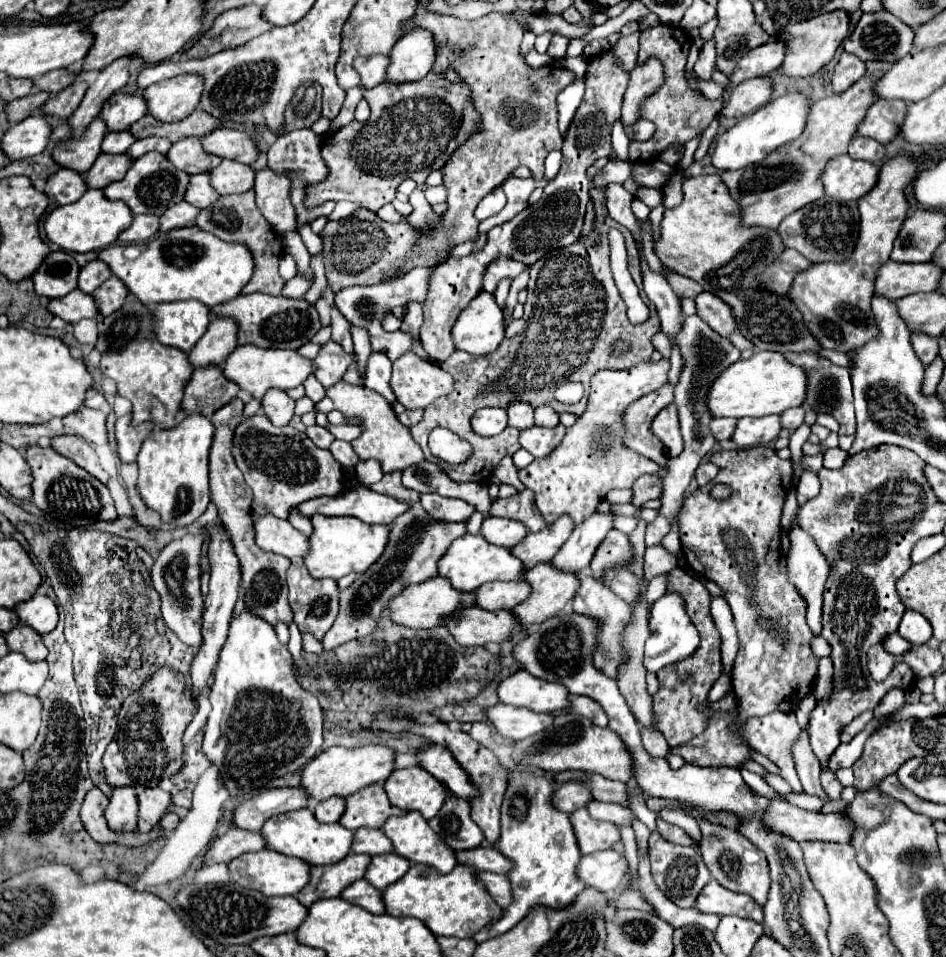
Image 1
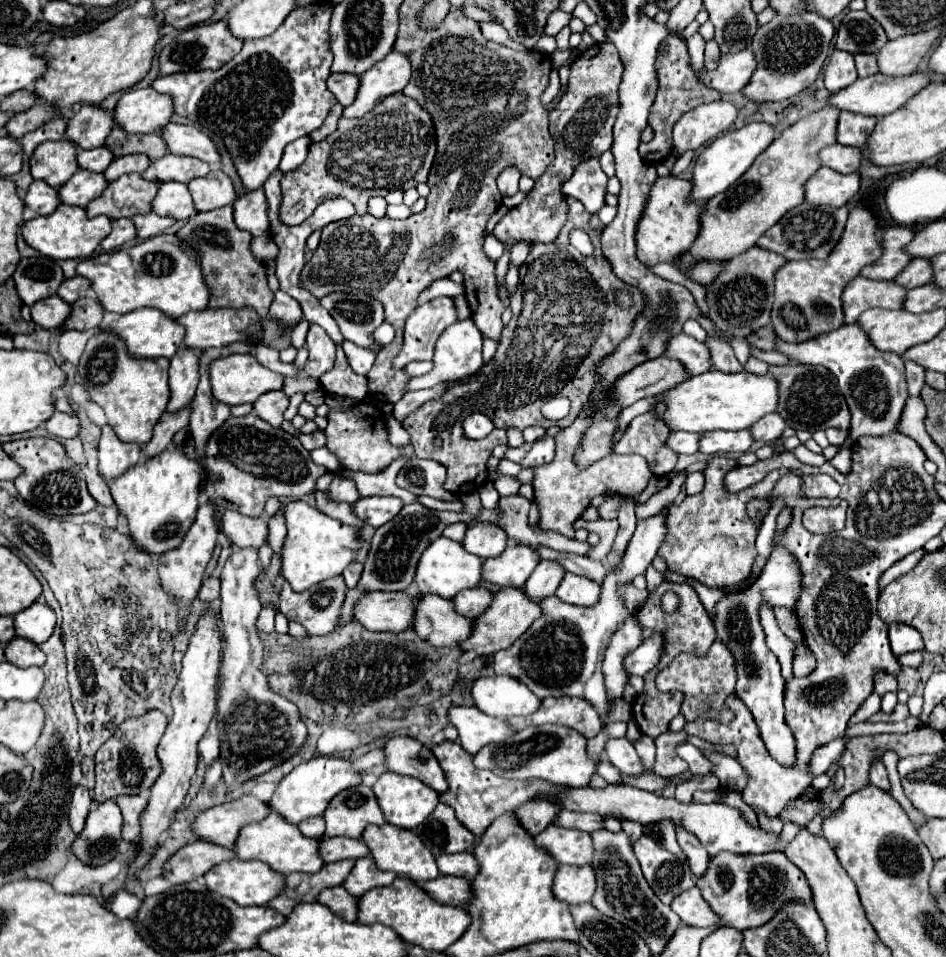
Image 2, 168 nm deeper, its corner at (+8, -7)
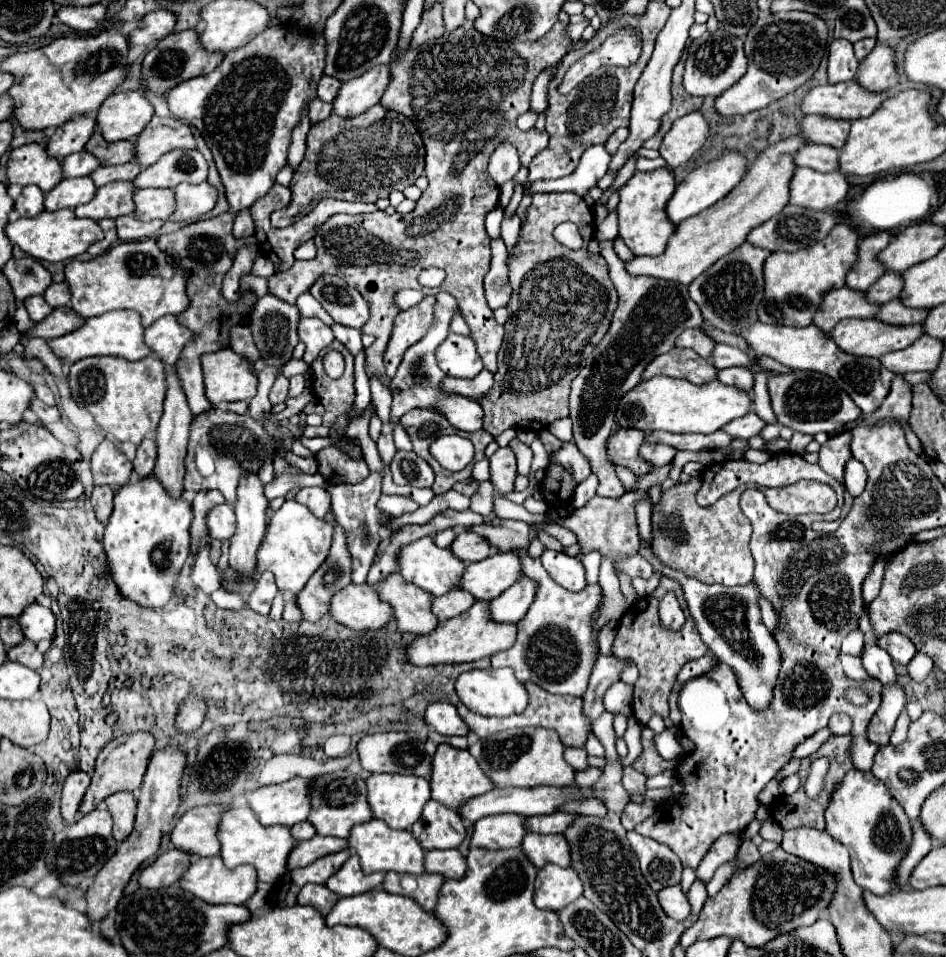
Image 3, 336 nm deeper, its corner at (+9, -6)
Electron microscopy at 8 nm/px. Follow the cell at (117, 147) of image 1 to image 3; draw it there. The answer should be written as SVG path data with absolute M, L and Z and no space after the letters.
M78 151L74 155L68 155L62 163L64 177L90 175L92 171L96 171L96 167L100 167L100 161L94 155L88 155L88 151Z

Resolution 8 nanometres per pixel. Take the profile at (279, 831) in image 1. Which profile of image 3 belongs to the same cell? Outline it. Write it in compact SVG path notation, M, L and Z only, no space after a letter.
M238 807L238 809L230 809L222 815L220 821L220 831L218 831L218 839L222 843L222 859L226 863L226 867L234 869L242 863L250 863L256 867L258 871L258 879L264 883L276 883L288 869L288 855L292 853L292 847L296 847L296 841L292 839L292 833L288 827L264 827L260 823L260 819L256 819L256 813L250 807Z

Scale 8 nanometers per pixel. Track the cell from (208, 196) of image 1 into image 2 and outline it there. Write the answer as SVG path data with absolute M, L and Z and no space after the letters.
M159 184L157 196L151 202L151 212L175 220L189 218L195 208L185 184Z

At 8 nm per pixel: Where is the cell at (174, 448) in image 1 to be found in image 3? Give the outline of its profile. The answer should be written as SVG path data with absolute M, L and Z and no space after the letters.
M154 475L116 491L114 511L104 533L104 551L112 579L124 597L150 609L168 603L178 571L190 555L190 505L182 495L180 499L168 497Z

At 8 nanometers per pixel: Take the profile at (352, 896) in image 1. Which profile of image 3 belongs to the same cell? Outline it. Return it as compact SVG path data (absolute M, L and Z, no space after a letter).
M308 883L302 887L300 895L298 895L298 903L300 905L312 905L316 907L324 917L332 911L332 907L338 903L338 895L334 891L328 891L326 885L314 885Z

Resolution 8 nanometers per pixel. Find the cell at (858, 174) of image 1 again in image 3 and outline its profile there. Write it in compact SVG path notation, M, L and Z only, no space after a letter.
M796 169L790 183L790 203L808 209L832 209L848 195L848 181L840 171L818 173L812 169Z

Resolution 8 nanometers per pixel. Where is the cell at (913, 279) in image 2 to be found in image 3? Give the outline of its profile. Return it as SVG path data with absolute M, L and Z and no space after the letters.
M888 271L888 273L884 273L884 275L866 291L866 297L868 297L868 301L872 301L872 303L888 303L888 301L900 297L900 289L904 289L902 273Z

